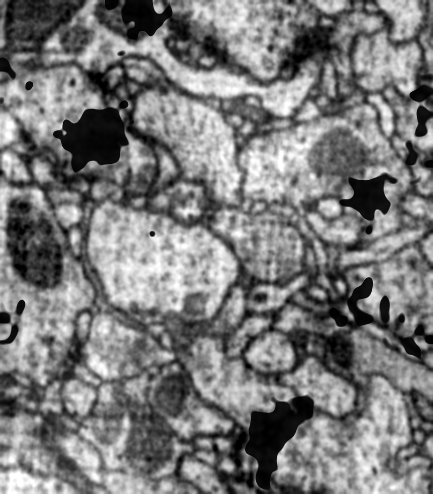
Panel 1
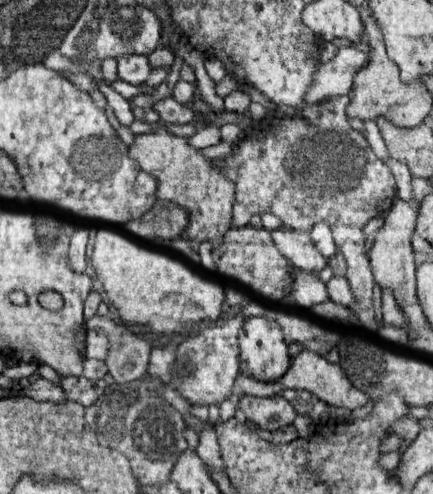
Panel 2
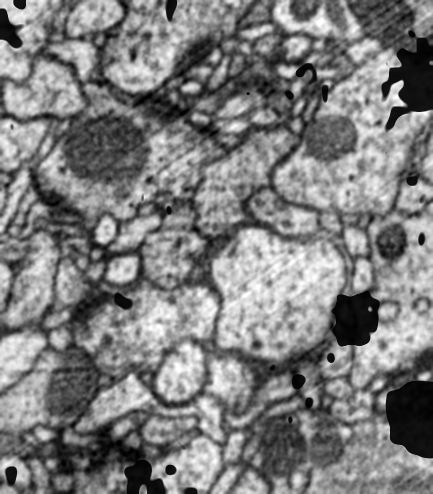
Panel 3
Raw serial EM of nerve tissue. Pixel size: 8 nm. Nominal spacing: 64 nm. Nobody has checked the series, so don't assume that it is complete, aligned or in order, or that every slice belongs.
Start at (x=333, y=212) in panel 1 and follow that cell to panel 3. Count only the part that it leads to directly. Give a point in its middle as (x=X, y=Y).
(x=107, y=229)

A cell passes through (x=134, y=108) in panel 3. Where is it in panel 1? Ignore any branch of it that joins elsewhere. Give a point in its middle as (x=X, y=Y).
(x=297, y=166)

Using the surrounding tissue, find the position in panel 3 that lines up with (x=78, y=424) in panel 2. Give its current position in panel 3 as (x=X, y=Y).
(x=359, y=440)

